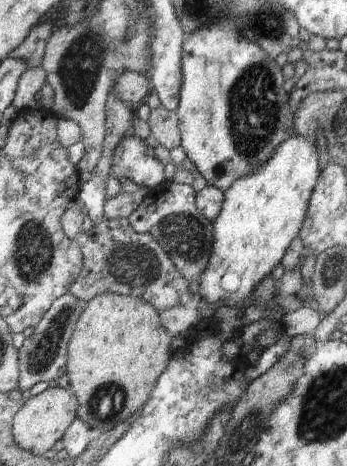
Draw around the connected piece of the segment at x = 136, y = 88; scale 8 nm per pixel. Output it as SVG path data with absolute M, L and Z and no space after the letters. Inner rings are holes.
M125 71L117 77L114 84L114 95L125 104L136 108L142 104L151 92L150 79L147 74Z

